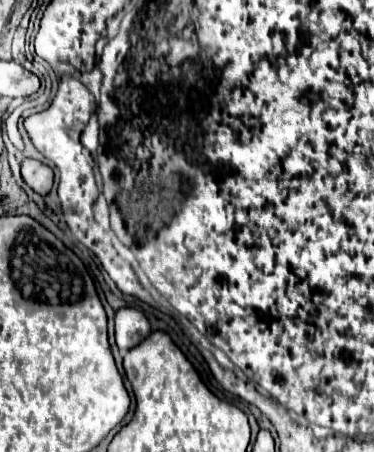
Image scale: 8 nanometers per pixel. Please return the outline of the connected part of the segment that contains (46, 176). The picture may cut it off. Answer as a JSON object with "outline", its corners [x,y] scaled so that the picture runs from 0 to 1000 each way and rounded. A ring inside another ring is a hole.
{"outline":[[[70,350],[59,358],[59,394],[107,434],[123,434],[134,425],[134,416],[139,416],[139,403],[144,403],[144,376],[134,367],[112,363],[107,354]]]}

